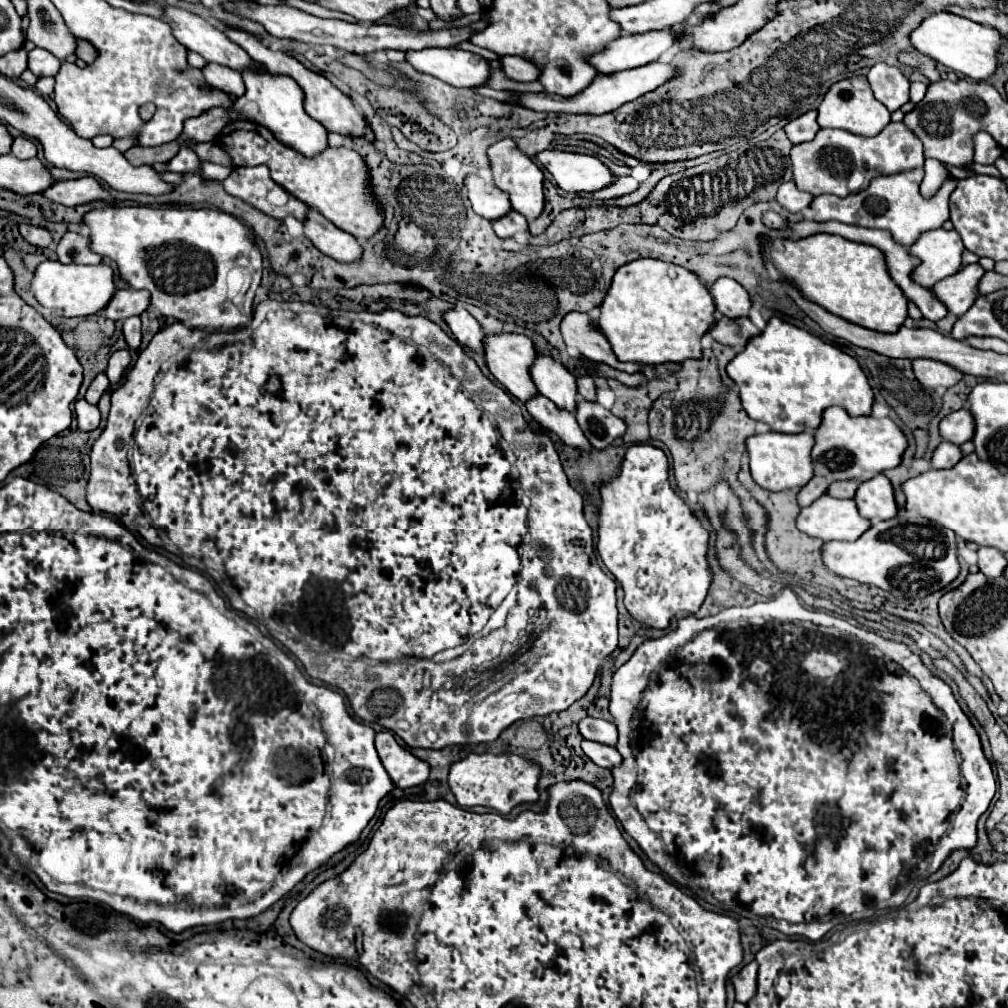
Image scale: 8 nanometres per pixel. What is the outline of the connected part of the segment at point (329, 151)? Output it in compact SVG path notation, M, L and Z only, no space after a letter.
M233 119L229 125L225 125L215 143L231 157L233 167L255 167L265 163L271 169L271 177L277 185L281 185L299 201L307 203L311 209L323 213L331 223L351 233L353 237L367 239L377 233L383 221L383 213L369 189L367 169L357 151L349 147L327 147L313 157L305 157L297 149L277 141L275 135L271 135L263 125L243 119Z

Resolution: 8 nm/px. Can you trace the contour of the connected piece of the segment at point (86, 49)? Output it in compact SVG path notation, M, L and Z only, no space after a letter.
M77 41L75 55L77 55L79 59L83 59L87 65L89 65L89 63L93 63L93 61L95 61L95 57L97 57L97 53L95 53L93 45L87 45L87 41Z

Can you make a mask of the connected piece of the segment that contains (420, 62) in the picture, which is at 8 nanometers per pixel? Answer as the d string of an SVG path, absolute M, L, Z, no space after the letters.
M423 49L419 53L407 53L407 61L417 71L433 75L457 89L483 87L491 77L489 63L463 49Z

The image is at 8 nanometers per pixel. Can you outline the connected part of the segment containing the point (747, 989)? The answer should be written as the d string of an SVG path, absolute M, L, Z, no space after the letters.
M751 961L737 975L731 977L739 1003L747 1003L753 997L753 993L757 991L757 967L759 967L757 961Z

